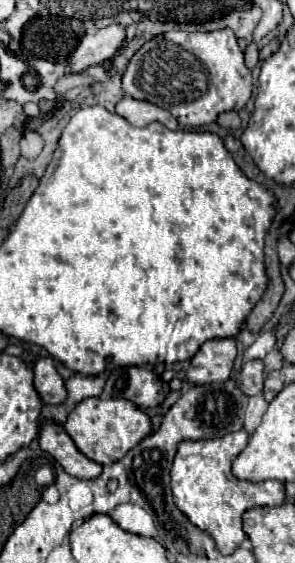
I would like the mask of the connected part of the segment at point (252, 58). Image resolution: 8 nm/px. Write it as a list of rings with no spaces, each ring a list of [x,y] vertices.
[[[252,39],[252,41],[246,45],[244,63],[246,63],[248,69],[254,69],[254,65],[258,63],[258,41],[256,41],[256,39]]]

